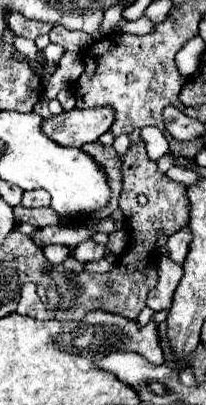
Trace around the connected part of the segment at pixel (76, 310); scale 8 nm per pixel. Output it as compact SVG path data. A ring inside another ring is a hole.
M144 141L132 143L122 159L124 159L124 179L120 193L120 209L124 211L130 233L128 253L122 259L118 259L116 269L110 273L89 273L85 270L71 273L68 277L68 287L74 295L74 301L70 309L46 309L36 293L38 285L26 283L18 305L20 315L30 315L34 319L80 319L84 313L92 309L104 309L110 313L124 315L128 319L136 319L138 313L146 307L146 295L150 289L156 287L158 281L156 247L154 247L156 231L162 229L166 231L166 235L172 235L180 227L184 227L188 223L190 203L186 197L186 185L172 181L166 173L158 171L158 163L148 157ZM138 195L144 195L148 199L146 205L132 205Z

